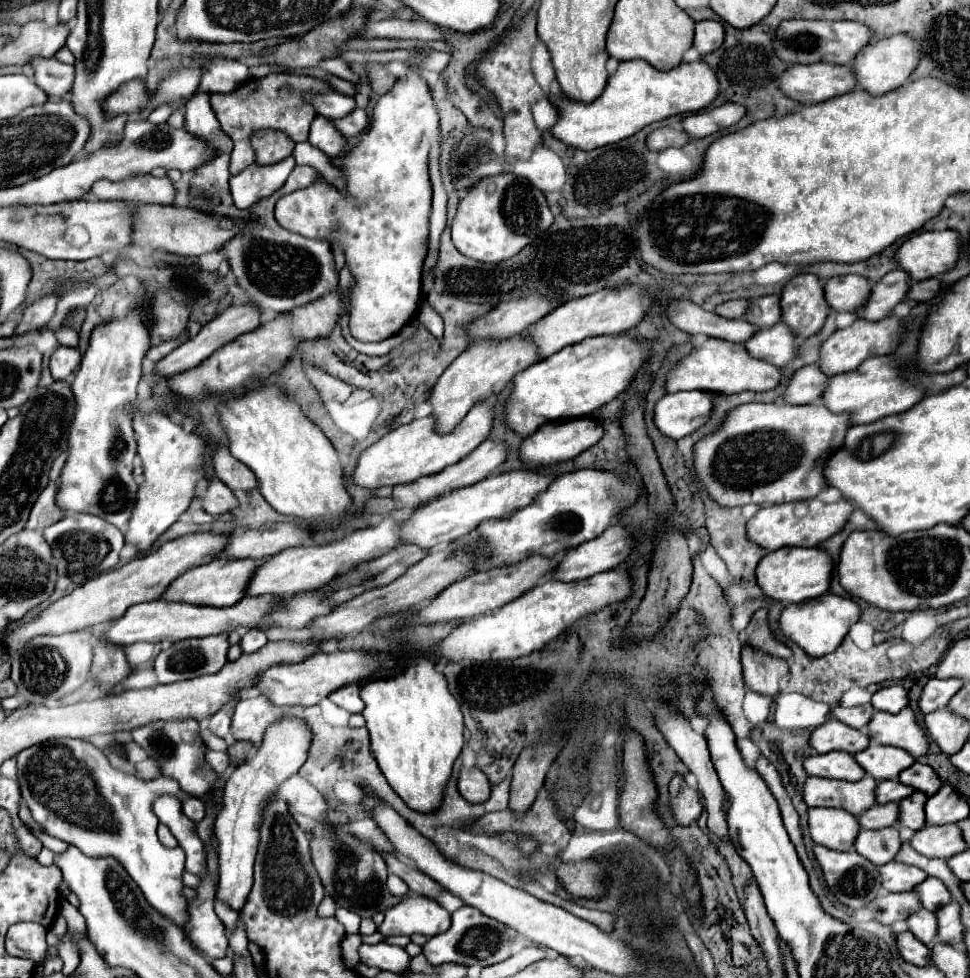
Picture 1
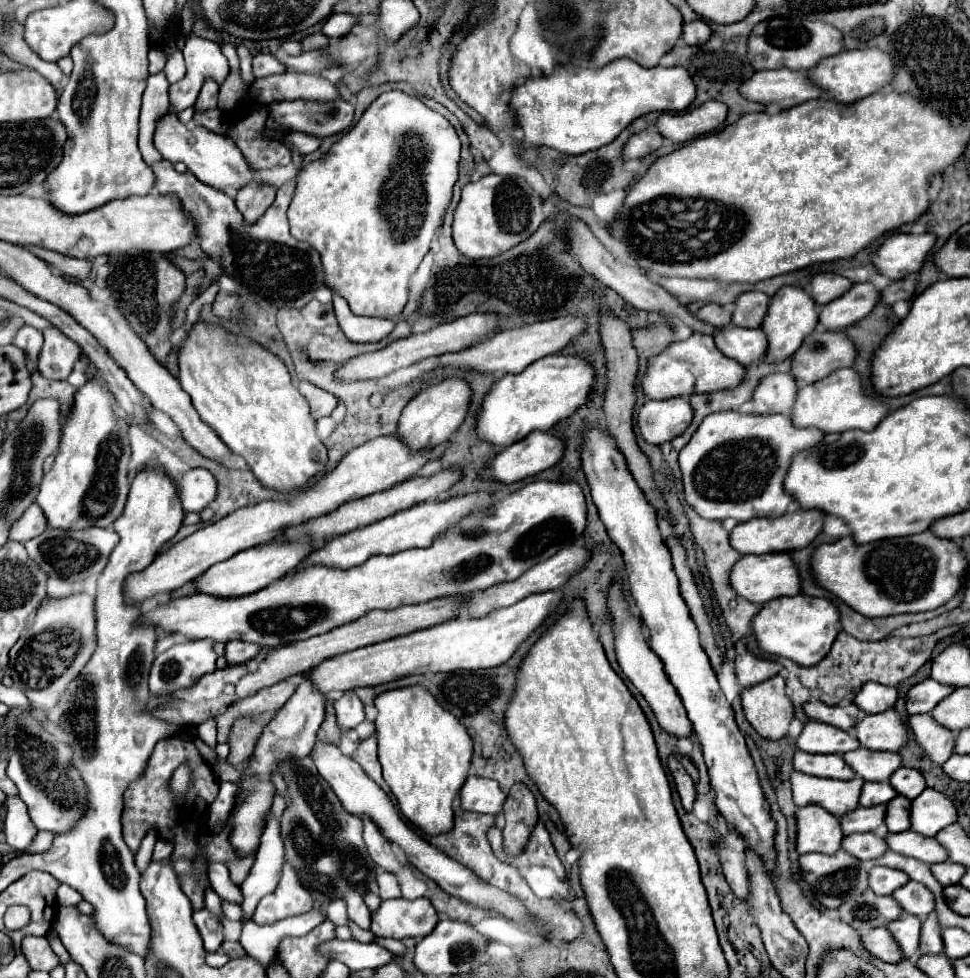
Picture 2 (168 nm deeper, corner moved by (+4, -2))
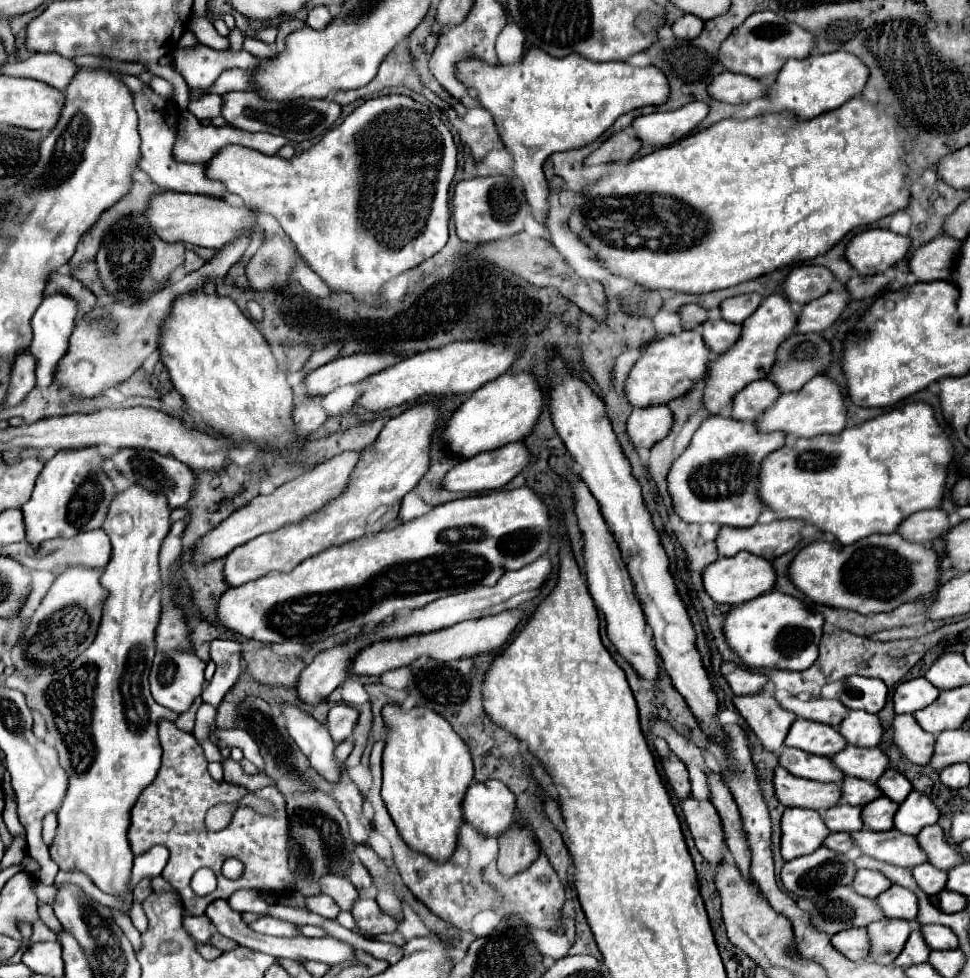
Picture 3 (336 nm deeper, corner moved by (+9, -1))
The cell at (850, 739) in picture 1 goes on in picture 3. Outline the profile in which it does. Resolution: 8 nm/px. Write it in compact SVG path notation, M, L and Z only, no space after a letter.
M797 718L785 738L785 746L801 748L809 754L819 754L819 756L833 756L841 752L847 742L845 738L831 726L819 724L819 722L809 722Z

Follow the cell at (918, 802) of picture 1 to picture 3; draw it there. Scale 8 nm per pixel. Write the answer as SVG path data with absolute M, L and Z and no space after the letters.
M885 796L869 802L863 808L863 822L871 830L891 830L893 828L893 814L897 812L897 804Z

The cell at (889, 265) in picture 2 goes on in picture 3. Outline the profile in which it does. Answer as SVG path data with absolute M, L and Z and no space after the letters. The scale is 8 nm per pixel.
M865 230L847 244L845 258L859 274L873 276L901 262L909 252L909 246L909 236L891 230Z

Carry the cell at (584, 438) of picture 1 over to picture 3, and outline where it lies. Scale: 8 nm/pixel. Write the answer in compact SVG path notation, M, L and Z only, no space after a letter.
M513 442L505 444L491 452L481 452L469 460L461 460L457 466L447 472L443 486L453 492L481 492L481 490L499 490L507 482L511 482L527 464L531 462L531 450L525 442Z

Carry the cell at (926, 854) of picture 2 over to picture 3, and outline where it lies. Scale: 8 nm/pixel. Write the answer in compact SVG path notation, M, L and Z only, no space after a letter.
M861 830L853 832L851 836L855 838L855 845L844 855L849 862L855 862L859 852L905 868L913 868L927 860L925 852L917 846L917 838L905 836L899 830L887 830L887 832Z

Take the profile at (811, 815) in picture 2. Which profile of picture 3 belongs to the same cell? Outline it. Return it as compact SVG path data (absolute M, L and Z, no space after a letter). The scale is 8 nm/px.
M785 808L783 820L781 820L781 856L785 860L793 860L797 856L805 856L821 848L821 840L825 840L831 830L821 822L821 814L817 810L809 808Z

